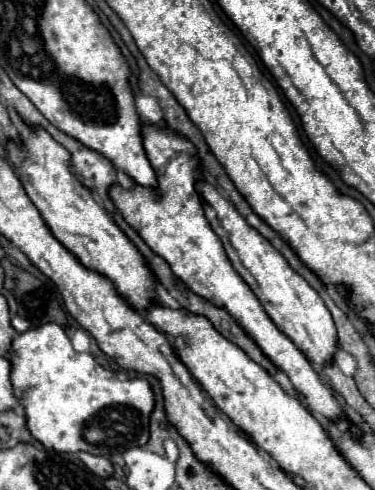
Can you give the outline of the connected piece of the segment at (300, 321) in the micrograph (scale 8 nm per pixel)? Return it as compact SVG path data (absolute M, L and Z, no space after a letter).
M199 180L199 182L195 182L195 188L201 196L205 216L209 220L211 228L215 230L215 234L221 238L233 268L255 292L255 296L263 304L269 318L313 362L321 364L321 366L331 362L331 352L335 352L335 348L337 348L337 330L335 330L331 312L323 304L321 296L307 284L307 280L303 276L299 276L287 264L287 260L271 246L269 240L265 240L255 228L251 228L247 224L247 220L235 210L235 206L219 194L217 186L213 186L207 180Z

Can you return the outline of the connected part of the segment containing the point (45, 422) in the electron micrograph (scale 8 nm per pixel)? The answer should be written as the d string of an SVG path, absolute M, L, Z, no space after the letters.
M49 322L19 334L13 340L13 354L9 360L13 364L10 379L21 406L25 408L27 426L45 448L55 452L89 452L97 456L113 456L123 454L127 448L145 446L149 442L149 418L155 406L151 384L143 378L119 380L113 370L97 364L89 352L75 352L71 340L59 324Z

